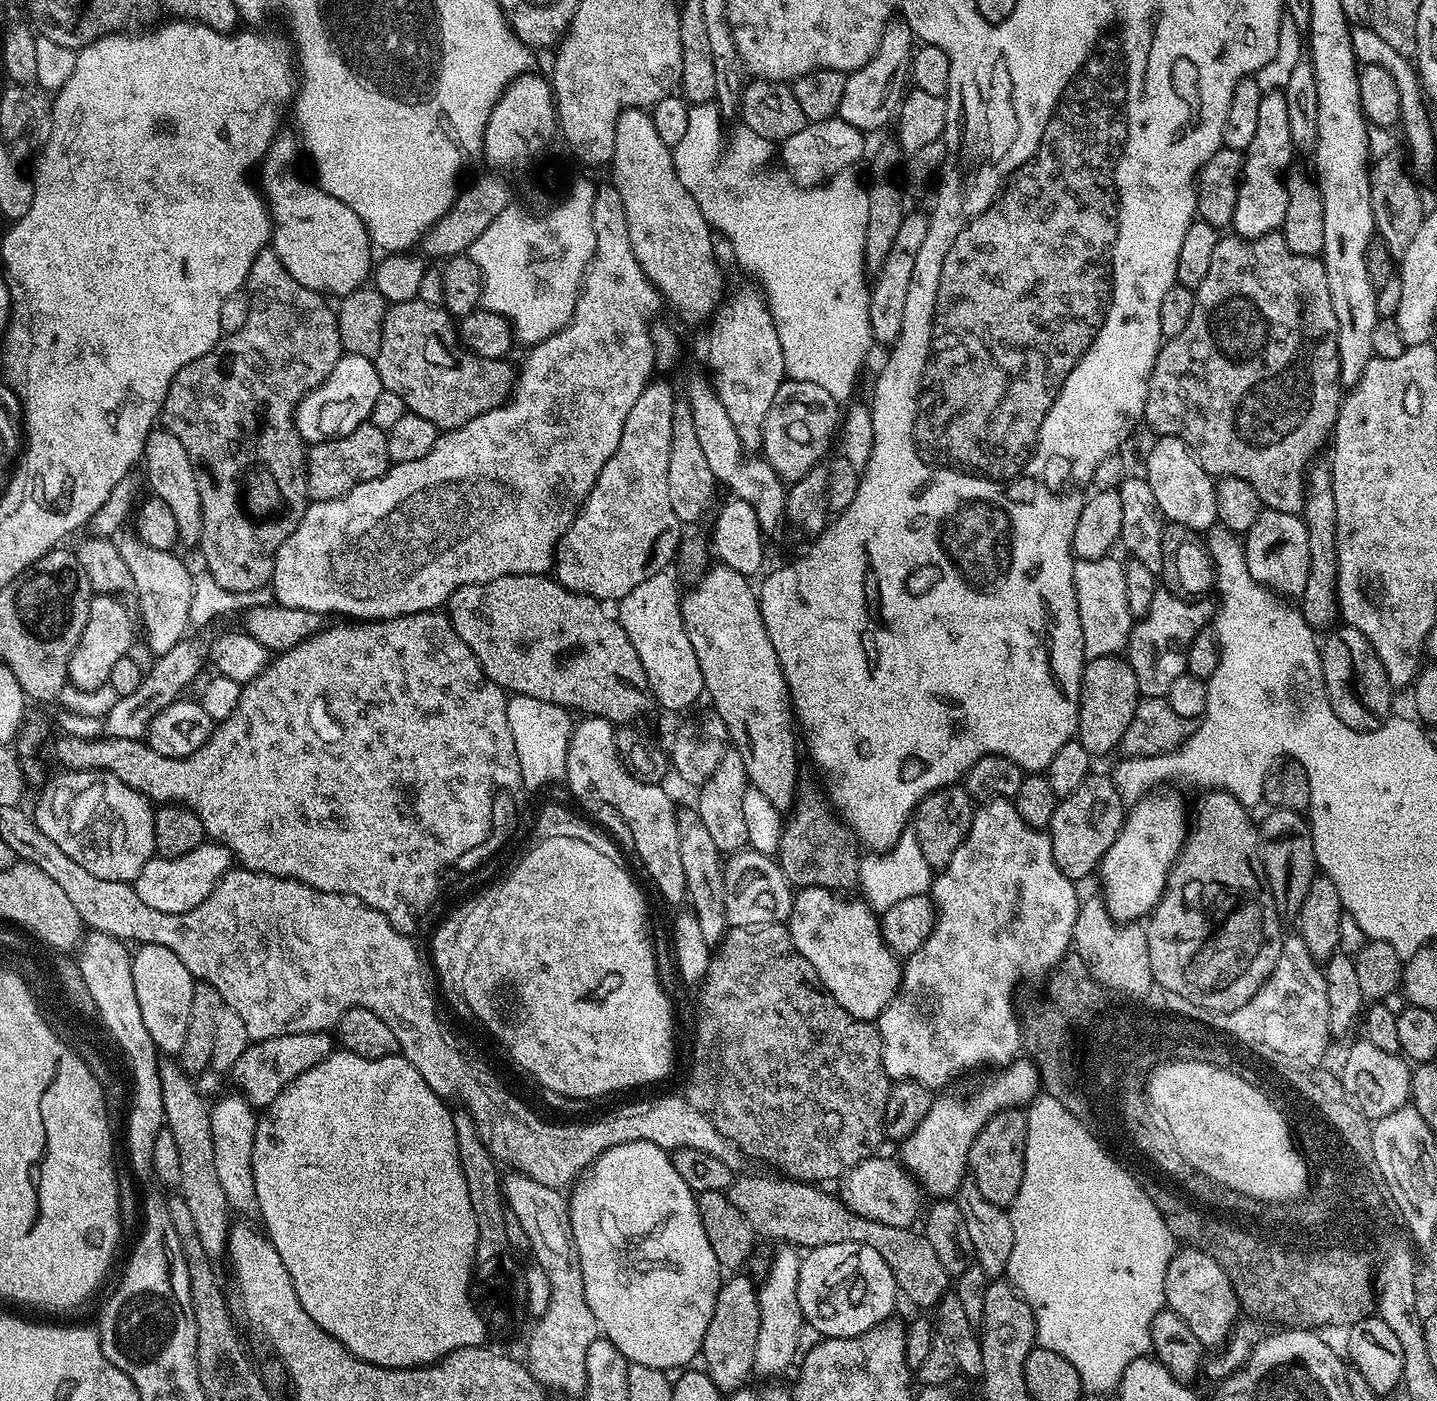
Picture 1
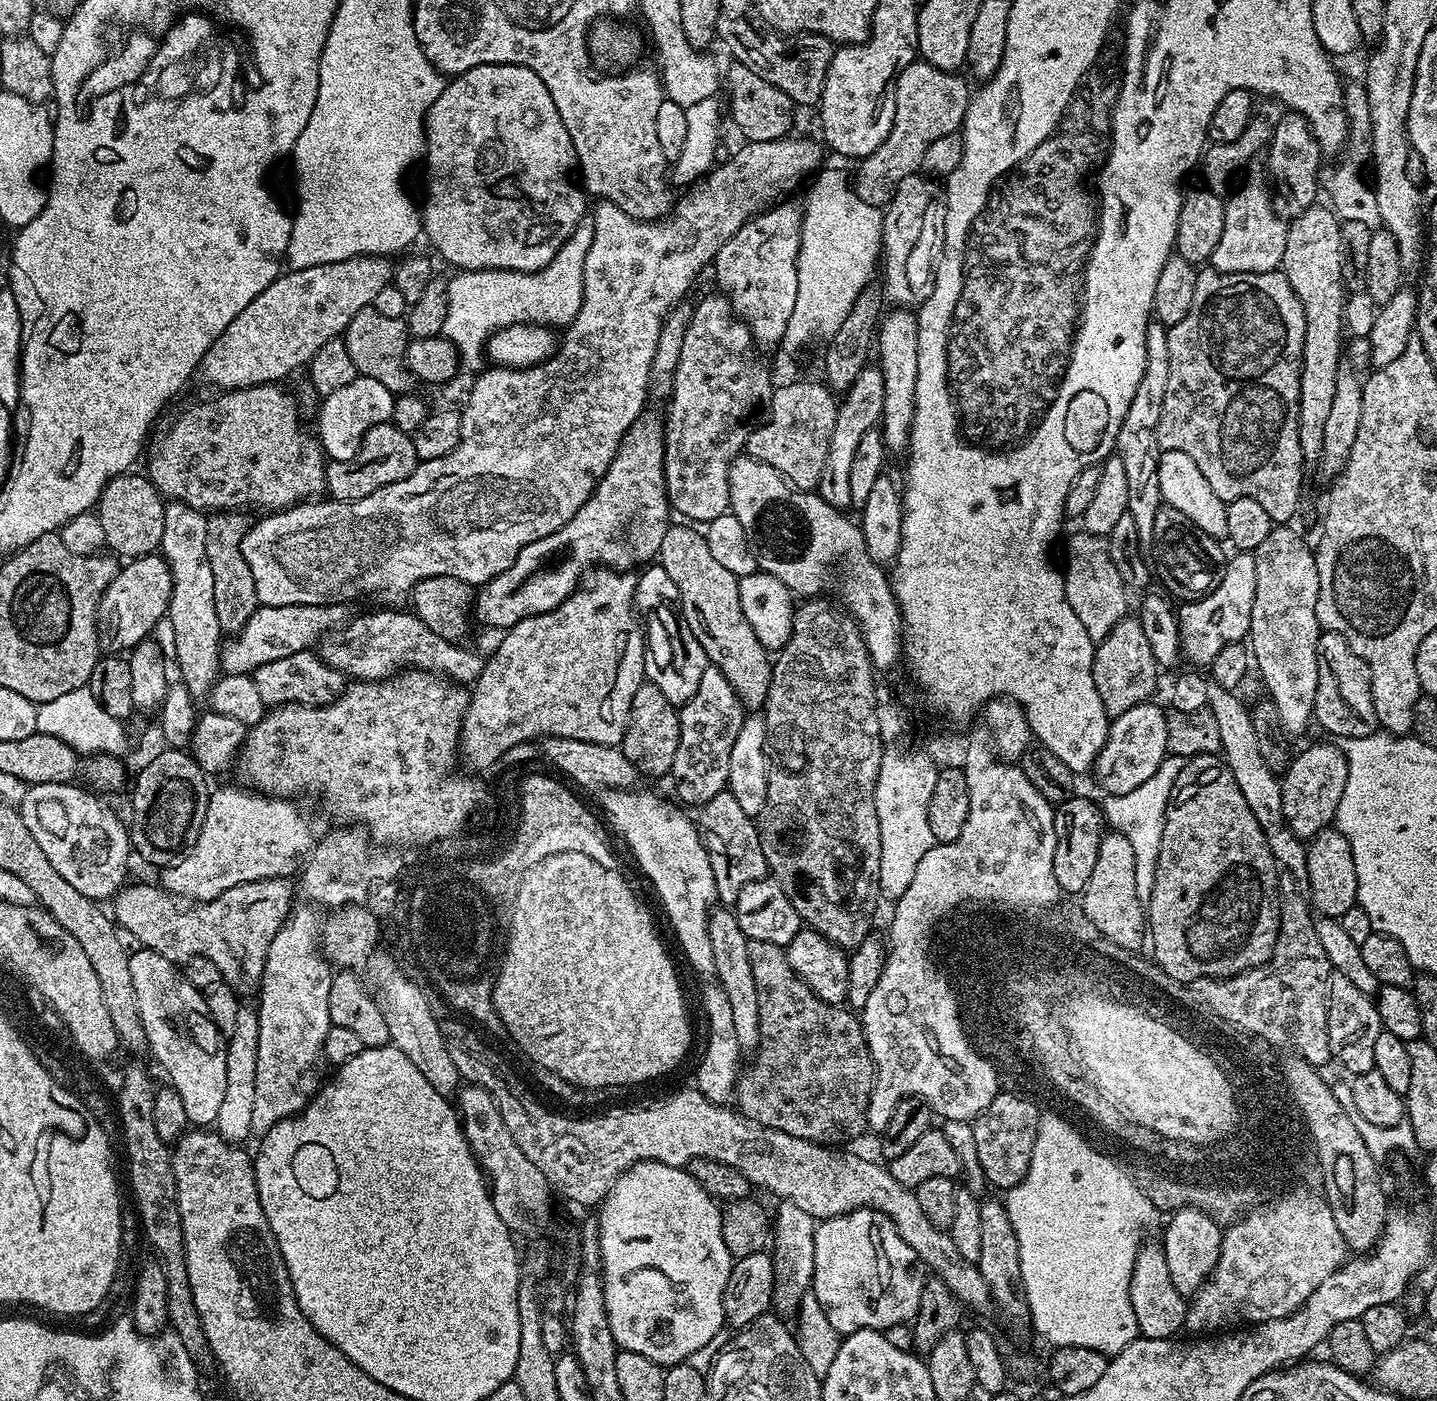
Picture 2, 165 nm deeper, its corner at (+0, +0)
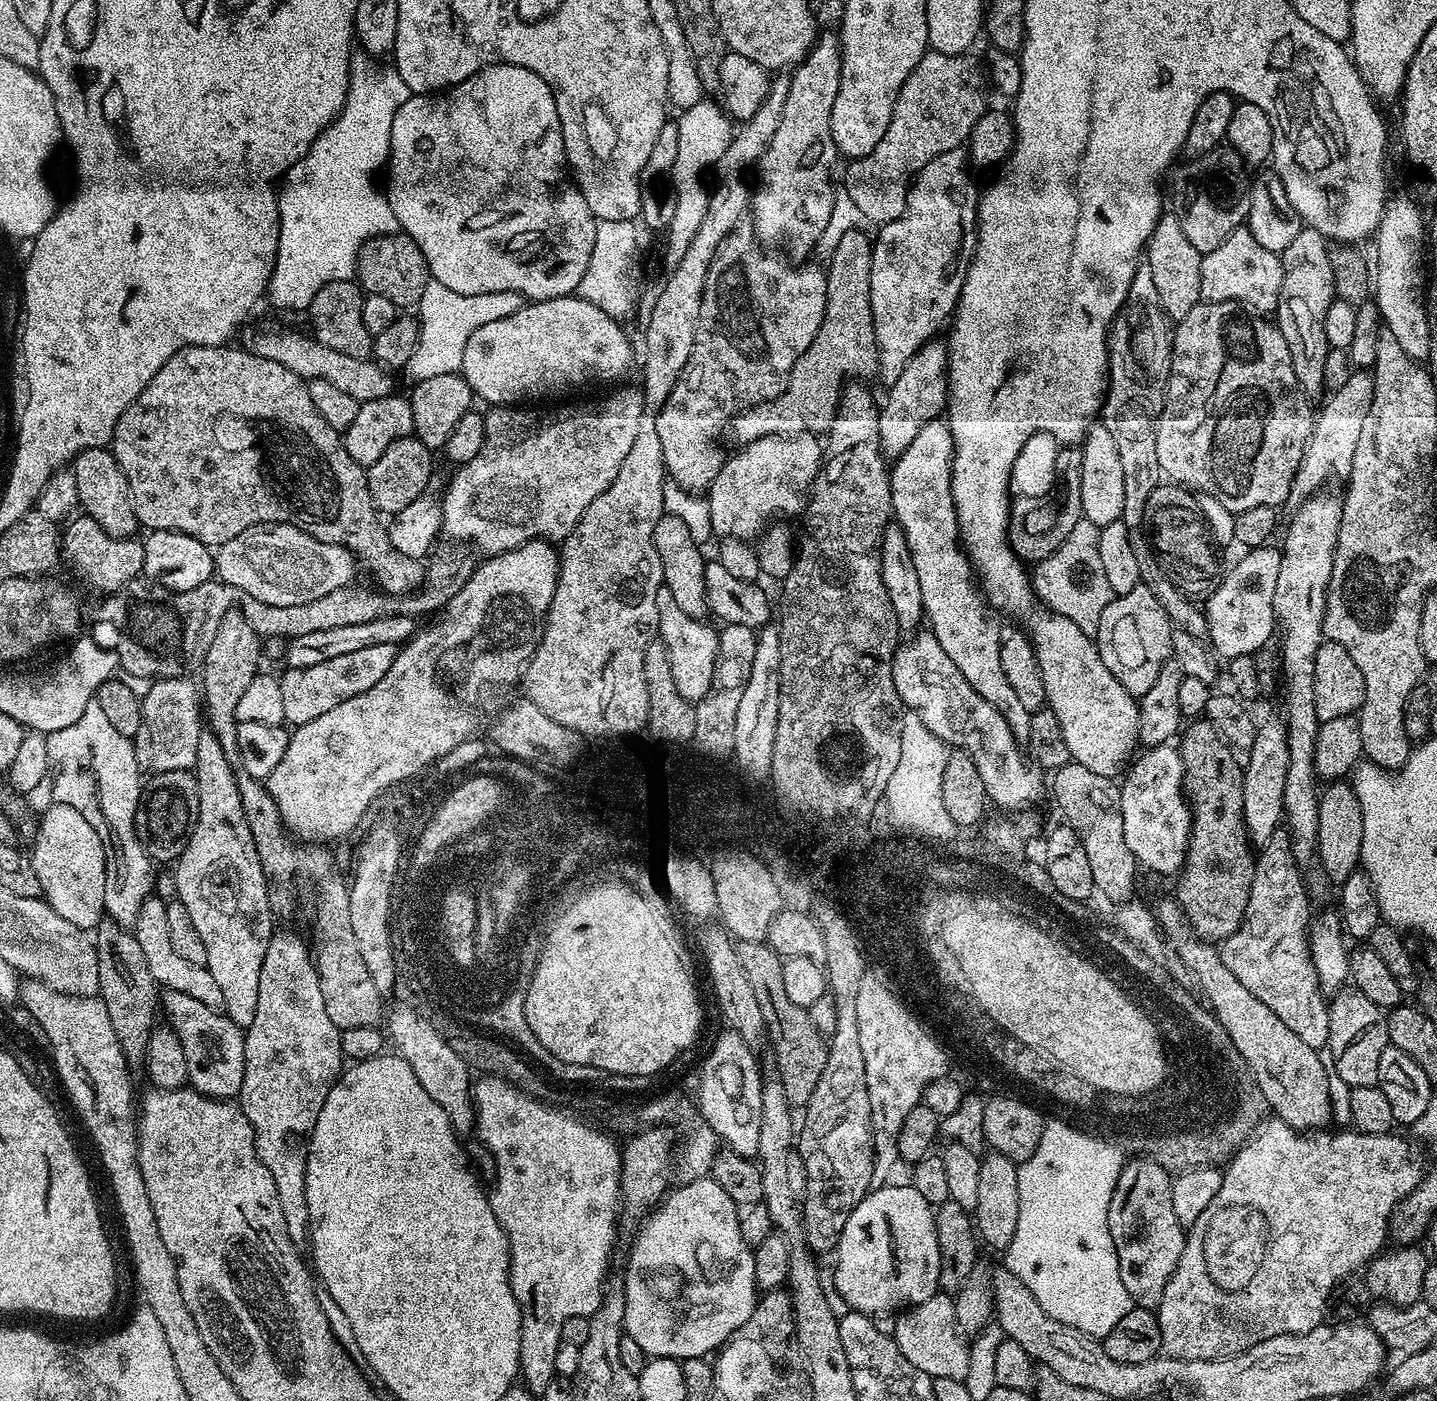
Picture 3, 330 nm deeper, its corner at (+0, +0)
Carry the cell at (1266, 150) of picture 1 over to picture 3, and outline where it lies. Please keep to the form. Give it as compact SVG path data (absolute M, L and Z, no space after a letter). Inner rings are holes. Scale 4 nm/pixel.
M1241 226L1228 235L1218 250L1210 250L1200 257L1202 262L1201 301L1221 304L1235 300L1237 304L1256 314L1275 313L1282 286L1282 266L1279 255L1266 246L1261 246L1246 226Z

